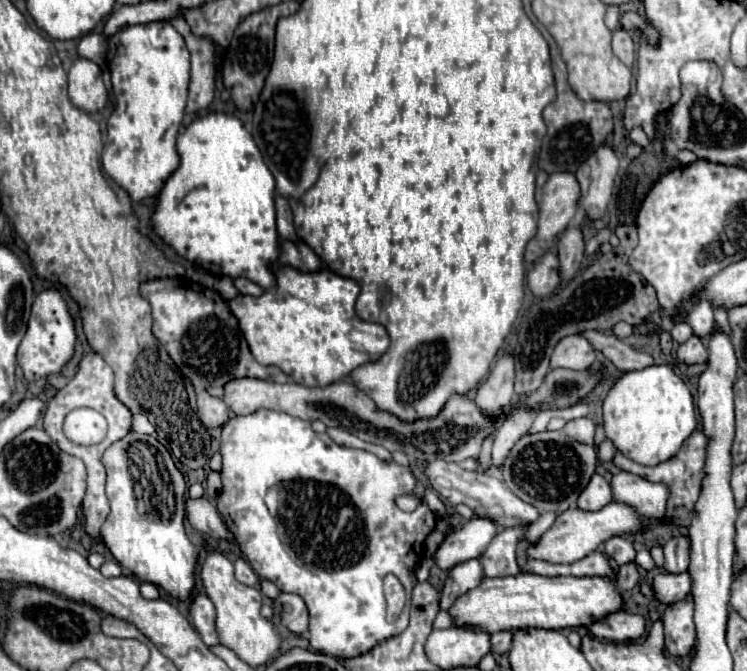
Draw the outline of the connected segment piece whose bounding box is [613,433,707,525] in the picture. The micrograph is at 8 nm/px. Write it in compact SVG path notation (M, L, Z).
M693 433L685 445L679 449L679 453L675 457L671 457L669 461L663 461L661 465L655 465L655 467L647 467L647 465L639 465L635 463L633 459L625 457L623 453L615 453L613 455L613 463L623 469L623 471L629 471L629 473L635 473L647 481L653 481L653 483L665 483L669 485L671 489L671 497L669 497L669 503L667 503L667 519L673 519L677 525L689 525L691 523L691 517L693 517L693 507L695 507L695 501L699 497L699 491L701 491L701 479L703 479L703 465L705 465L705 447L707 447L707 437L703 433Z

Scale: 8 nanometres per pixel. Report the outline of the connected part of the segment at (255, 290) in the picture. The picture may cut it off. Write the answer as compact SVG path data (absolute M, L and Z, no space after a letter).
M245 277L235 279L235 287L239 289L241 295L255 295L255 297L259 297L259 295L265 291L265 289L261 289L257 283L253 283L253 281L245 279Z

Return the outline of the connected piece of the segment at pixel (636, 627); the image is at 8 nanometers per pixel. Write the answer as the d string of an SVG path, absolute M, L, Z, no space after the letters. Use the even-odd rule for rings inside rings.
M617 611L587 627L595 637L607 641L633 641L645 633L645 617Z

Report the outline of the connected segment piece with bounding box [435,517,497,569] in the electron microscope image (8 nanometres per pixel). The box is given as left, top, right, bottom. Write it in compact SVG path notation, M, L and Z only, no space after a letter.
M483 517L469 519L461 529L451 531L447 539L439 545L435 553L437 565L441 569L451 569L461 561L469 561L483 555L483 551L489 547L495 535L497 535L495 521Z

